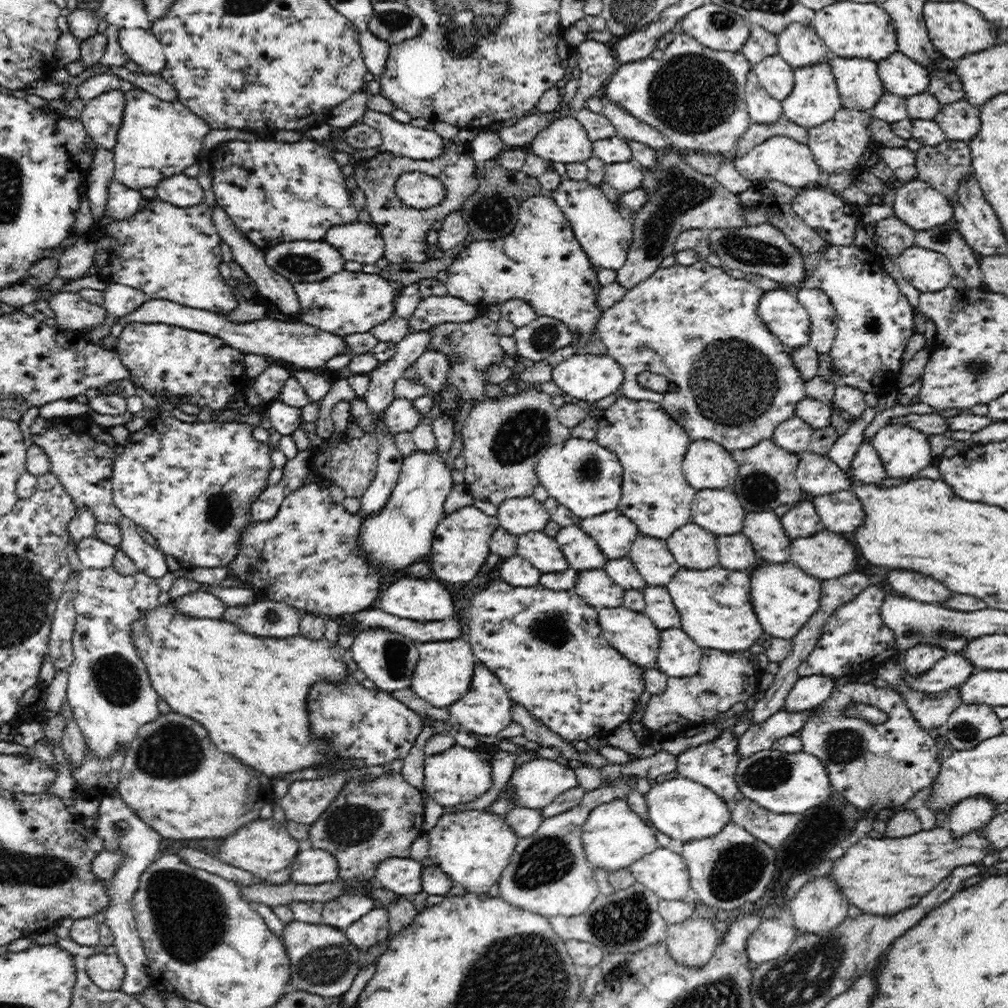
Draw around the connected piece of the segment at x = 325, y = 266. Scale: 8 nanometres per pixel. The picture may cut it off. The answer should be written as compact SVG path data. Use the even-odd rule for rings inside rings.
M324 240L281 243L266 250L265 261L290 282L320 282L343 271L347 262Z

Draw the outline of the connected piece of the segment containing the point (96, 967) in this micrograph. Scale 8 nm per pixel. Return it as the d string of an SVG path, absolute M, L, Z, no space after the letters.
M113 950L86 957L85 970L103 991L118 991L125 976L125 966Z

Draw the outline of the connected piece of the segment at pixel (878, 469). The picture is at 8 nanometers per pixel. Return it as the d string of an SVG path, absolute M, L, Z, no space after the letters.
M863 443L856 451L851 473L858 485L865 485L868 482L881 483L884 479L889 478L884 463L881 462L876 449L870 443Z

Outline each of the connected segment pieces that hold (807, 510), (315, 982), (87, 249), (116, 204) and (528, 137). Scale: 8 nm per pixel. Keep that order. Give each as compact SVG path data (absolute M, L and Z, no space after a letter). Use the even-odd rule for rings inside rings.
M806 498L787 511L780 520L791 539L808 538L825 529L814 503Z
M296 920L284 924L280 936L291 960L291 981L294 988L324 996L340 996L348 992L358 974L360 951L343 930L328 925L306 924Z
M86 236L78 237L76 243L65 248L58 259L58 270L56 277L62 277L69 281L84 277L86 270L92 266L92 256L96 252L91 240Z
M113 179L108 186L108 215L116 220L128 219L138 212L145 199L138 190Z
M571 103L551 112L532 112L532 114L518 119L511 126L504 126L497 133L506 148L524 146L524 144L530 144L544 127L550 126L556 119L568 115L572 115Z

